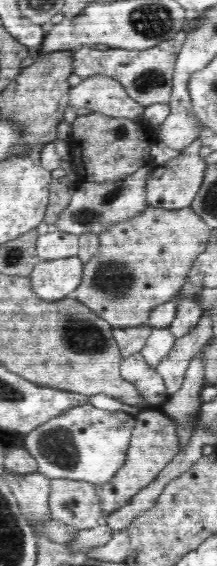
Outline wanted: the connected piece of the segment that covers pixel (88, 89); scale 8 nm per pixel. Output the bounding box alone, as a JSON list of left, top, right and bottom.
[69,75,145,121]

